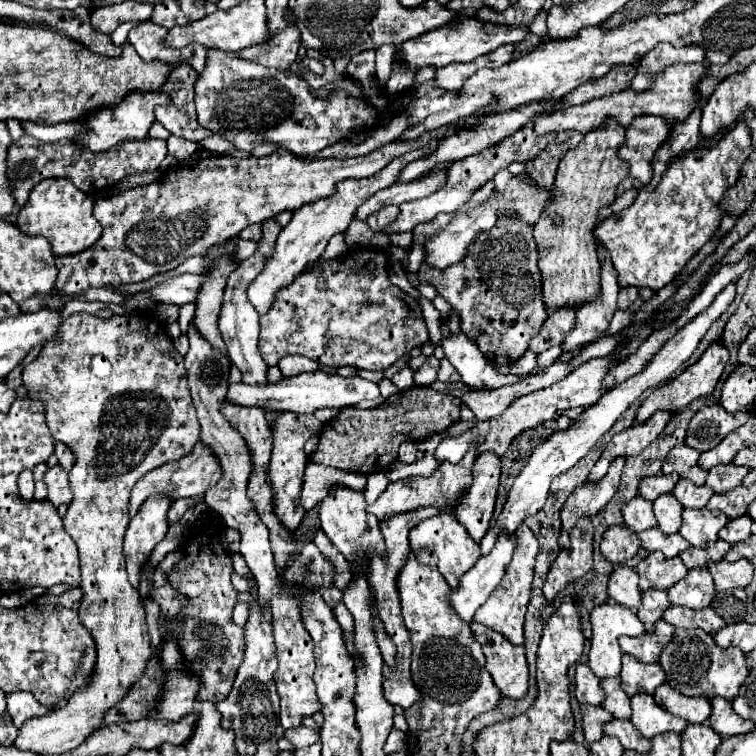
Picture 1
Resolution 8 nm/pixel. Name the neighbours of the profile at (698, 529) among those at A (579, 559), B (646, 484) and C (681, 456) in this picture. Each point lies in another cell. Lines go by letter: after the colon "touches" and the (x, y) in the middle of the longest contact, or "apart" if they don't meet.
A: apart
B: apart
C: apart

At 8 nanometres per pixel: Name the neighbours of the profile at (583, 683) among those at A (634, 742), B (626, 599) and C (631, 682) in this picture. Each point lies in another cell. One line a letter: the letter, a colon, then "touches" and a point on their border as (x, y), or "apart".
A: apart
B: apart
C: apart

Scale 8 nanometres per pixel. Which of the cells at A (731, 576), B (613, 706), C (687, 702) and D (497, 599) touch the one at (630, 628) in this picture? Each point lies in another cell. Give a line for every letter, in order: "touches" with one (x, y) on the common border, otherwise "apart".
A: apart
B: touches (609, 677)
C: apart
D: apart

